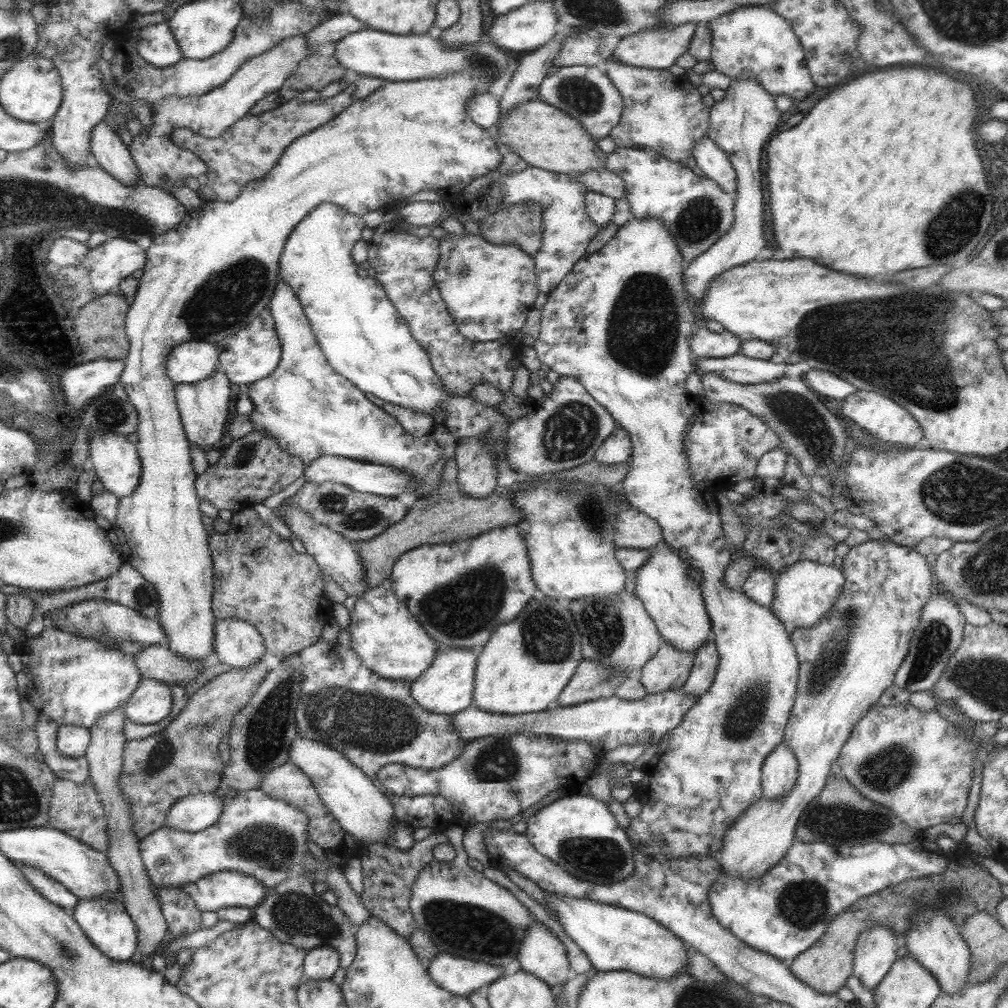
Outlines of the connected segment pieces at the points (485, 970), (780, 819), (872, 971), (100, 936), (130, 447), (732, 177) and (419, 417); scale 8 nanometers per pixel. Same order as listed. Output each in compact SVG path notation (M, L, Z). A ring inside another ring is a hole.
M440 952L430 959L430 964L426 967L430 978L440 988L461 997L490 986L504 975L504 968L500 966L490 966Z
M872 539L860 545L850 547L850 552L843 558L842 568L845 582L842 585L839 597L836 599L834 605L832 605L832 608L830 608L830 611L822 616L818 623L814 623L814 625L810 627L798 628L790 634L790 639L792 639L792 643L794 643L794 651L796 651L796 656L798 657L800 670L797 682L797 695L795 703L792 705L792 710L790 711L788 724L785 726L783 742L786 743L786 747L790 748L790 751L796 756L798 775L794 787L785 796L772 799L771 801L764 799L764 797L758 799L758 801L751 804L750 807L742 812L742 815L732 824L732 827L726 831L726 834L722 836L722 848L720 848L717 857L720 861L721 870L726 871L726 874L730 875L730 877L740 879L756 878L760 875L764 875L766 871L769 871L782 860L782 857L793 843L794 838L796 838L795 832L800 816L804 813L804 810L806 810L806 806L810 804L810 800L814 800L814 797L818 797L818 794L824 789L827 779L832 774L832 764L837 761L841 749L844 747L844 743L849 739L852 728L854 728L858 720L860 720L874 704L878 703L882 693L893 683L896 671L902 662L904 662L904 658L906 658L908 649L910 648L910 639L912 639L915 628L919 624L922 607L930 600L930 596L932 596L930 588L932 588L934 576L931 566L928 565L926 559L926 557L915 550L915 547L905 547L889 541L888 539Z
M874 924L866 927L856 939L853 975L872 993L899 958L896 938L896 933L886 925Z
M110 899L79 900L72 915L78 926L92 941L92 944L110 959L118 962L136 960L138 933L132 917L125 911L122 902L115 902Z
M98 430L90 433L90 458L89 467L96 472L95 479L100 479L102 486L108 493L124 498L134 493L134 489L140 483L140 458L138 458L137 446L130 443L126 436L116 433L100 432Z
M707 136L702 137L692 148L696 165L704 176L713 180L727 193L737 192L737 176L729 156Z
M368 394L369 400L382 408L387 414L398 420L402 428L408 435L414 438L420 438L424 435L431 434L434 427L438 424L432 417L425 413L416 413L408 408L403 408L391 403L386 403L384 400L376 398L374 395Z

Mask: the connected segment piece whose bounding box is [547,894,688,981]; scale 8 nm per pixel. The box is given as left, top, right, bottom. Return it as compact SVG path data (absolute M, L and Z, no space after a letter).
M547 894L559 924L600 972L630 971L649 979L666 980L688 969L688 946L657 920L614 904Z

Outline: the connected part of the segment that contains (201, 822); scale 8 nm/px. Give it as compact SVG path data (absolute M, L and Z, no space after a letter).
M195 793L178 799L168 812L165 827L179 832L201 832L218 822L223 800L214 793Z

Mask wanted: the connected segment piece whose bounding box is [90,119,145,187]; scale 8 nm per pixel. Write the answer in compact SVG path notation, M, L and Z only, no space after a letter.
M104 119L92 129L90 154L94 162L114 179L130 187L145 186L142 178L138 180L138 173L141 172L136 168L129 148Z

